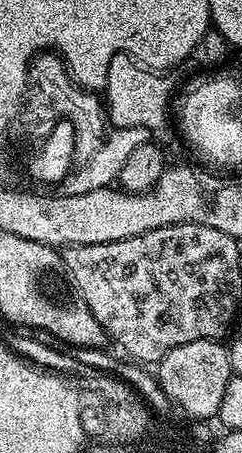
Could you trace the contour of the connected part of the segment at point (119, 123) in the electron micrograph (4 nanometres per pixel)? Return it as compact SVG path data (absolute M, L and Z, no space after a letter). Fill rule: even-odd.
M116 53L108 65L103 91L108 123L114 128L144 128L147 132L161 132L167 122L171 92L175 86L171 75L149 69L132 55ZM139 78L151 78L151 90L139 90Z

